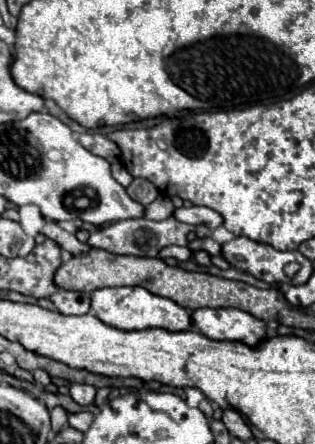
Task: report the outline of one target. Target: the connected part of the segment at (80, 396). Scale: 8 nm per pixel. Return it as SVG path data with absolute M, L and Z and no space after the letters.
M72 384L70 386L70 396L76 404L80 406L88 406L94 402L94 396L96 396L96 388L94 386L88 386L88 384Z

